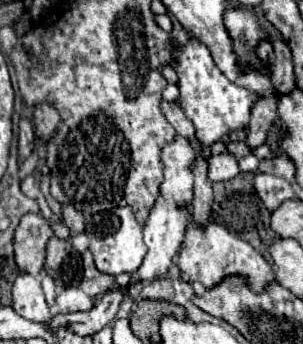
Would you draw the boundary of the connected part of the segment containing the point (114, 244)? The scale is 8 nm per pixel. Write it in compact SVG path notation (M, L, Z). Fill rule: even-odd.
M130 206L92 214L86 224L86 236L90 238L90 252L94 256L96 268L104 274L112 276L118 276L122 272L134 274L146 256L146 246L142 242L142 226L136 222Z

